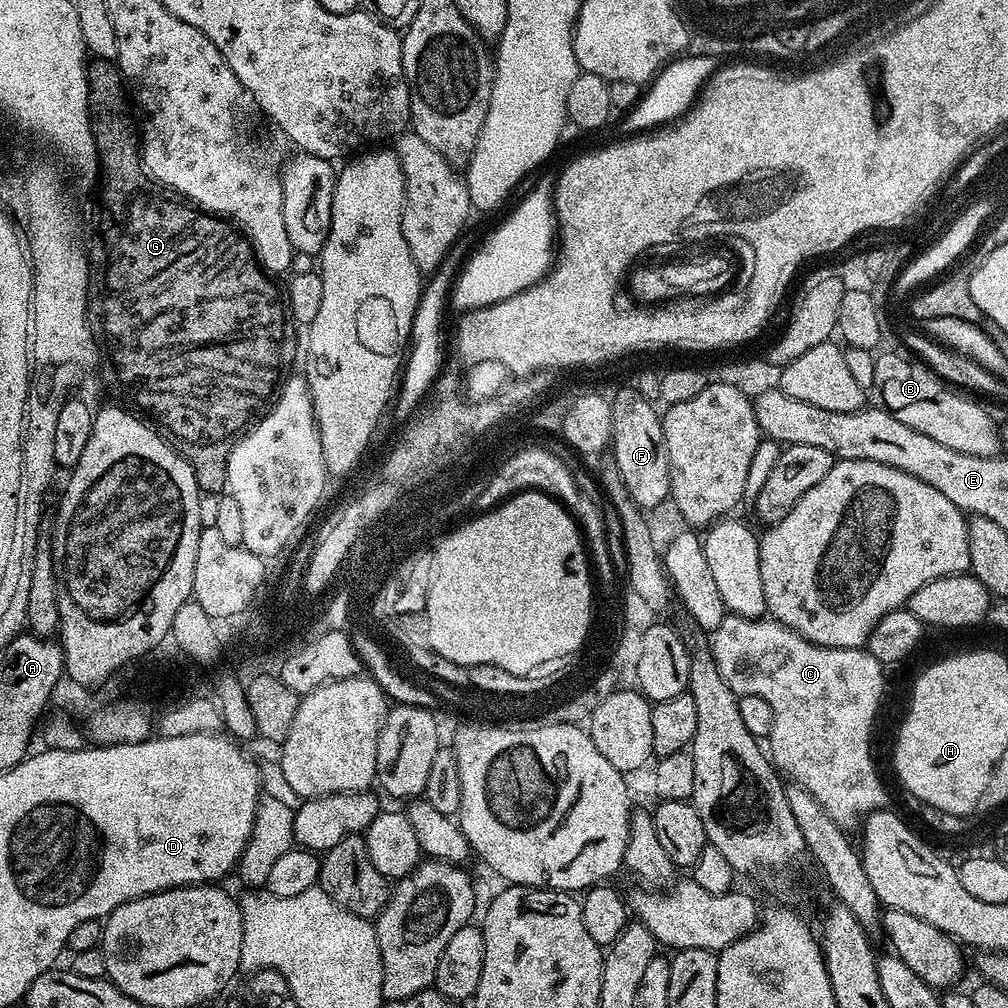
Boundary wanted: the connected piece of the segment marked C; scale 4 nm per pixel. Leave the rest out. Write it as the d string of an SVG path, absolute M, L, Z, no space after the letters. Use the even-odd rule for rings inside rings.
M731 614L725 615L722 626L718 630L710 633L710 647L712 649L712 661L718 666L718 674L730 686L730 690L735 692L737 697L758 694L758 698L766 698L770 702L770 710L774 710L774 730L770 737L772 743L772 752L770 748L770 759L777 769L791 783L798 784L800 787L810 790L814 798L822 806L822 810L835 823L845 830L851 830L852 827L859 825L861 821L879 812L885 807L884 804L884 784L880 781L880 776L876 773L876 764L872 761L872 723L876 720L876 711L880 708L880 699L884 696L884 672L885 665L880 664L864 648L827 648L811 644L806 638L802 638L794 630L790 630L784 624L779 624L777 620L771 618L761 618L758 620L747 620L741 616Z

